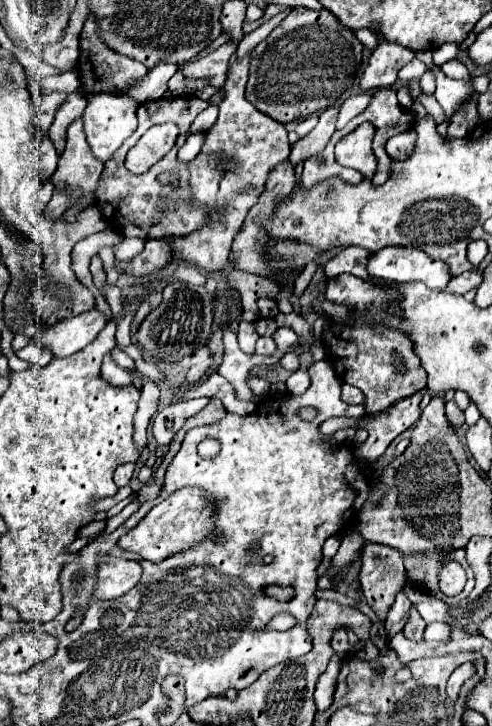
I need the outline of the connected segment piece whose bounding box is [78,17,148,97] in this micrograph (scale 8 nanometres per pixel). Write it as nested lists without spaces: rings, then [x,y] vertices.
[[[92,17],[86,19],[82,33],[80,33],[80,57],[78,57],[78,75],[80,75],[80,87],[84,91],[84,95],[94,95],[94,93],[120,93],[126,95],[126,89],[140,83],[144,79],[144,75],[148,73],[148,69],[128,57],[122,57],[118,53],[114,53],[112,49],[108,49],[104,43],[100,43],[102,39],[98,37],[98,25]]]

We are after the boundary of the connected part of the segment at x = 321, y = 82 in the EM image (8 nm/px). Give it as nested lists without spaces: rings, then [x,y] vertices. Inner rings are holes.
[[[306,7],[292,9],[290,15],[250,53],[250,77],[246,83],[246,99],[264,115],[290,123],[294,119],[306,119],[312,113],[320,113],[338,103],[340,95],[354,83],[362,61],[362,43],[326,9],[312,11]]]

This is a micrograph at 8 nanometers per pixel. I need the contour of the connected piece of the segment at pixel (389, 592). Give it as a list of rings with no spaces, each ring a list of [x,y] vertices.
[[[366,541],[360,551],[360,587],[370,609],[380,621],[386,619],[394,595],[404,587],[404,555],[388,545]]]

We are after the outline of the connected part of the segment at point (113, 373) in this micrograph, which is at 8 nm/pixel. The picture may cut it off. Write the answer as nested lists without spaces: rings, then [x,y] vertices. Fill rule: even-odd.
[[[108,353],[103,359],[100,377],[102,377],[104,381],[118,387],[130,385],[132,383],[132,376],[130,376],[128,371],[118,366],[110,355],[111,354]]]

